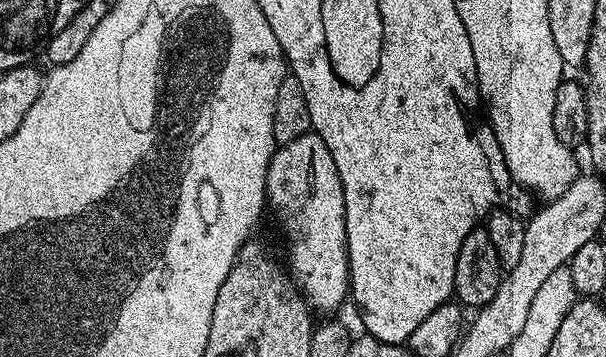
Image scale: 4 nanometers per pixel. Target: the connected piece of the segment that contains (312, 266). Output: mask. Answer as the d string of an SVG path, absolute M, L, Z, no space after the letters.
M315 132L304 133L299 135L291 143L280 146L274 152L269 161L269 170L267 171L267 183L265 184L265 199L270 210L277 212L277 217L286 225L287 228L293 229L293 269L291 268L291 277L295 282L300 294L314 310L322 309L325 315L329 315L332 309L340 307L350 296L349 292L349 256L347 255L347 235L345 234L345 200L343 199L343 183L339 183L339 171L335 171L335 159L331 159L331 151L327 151L327 143L319 139Z

